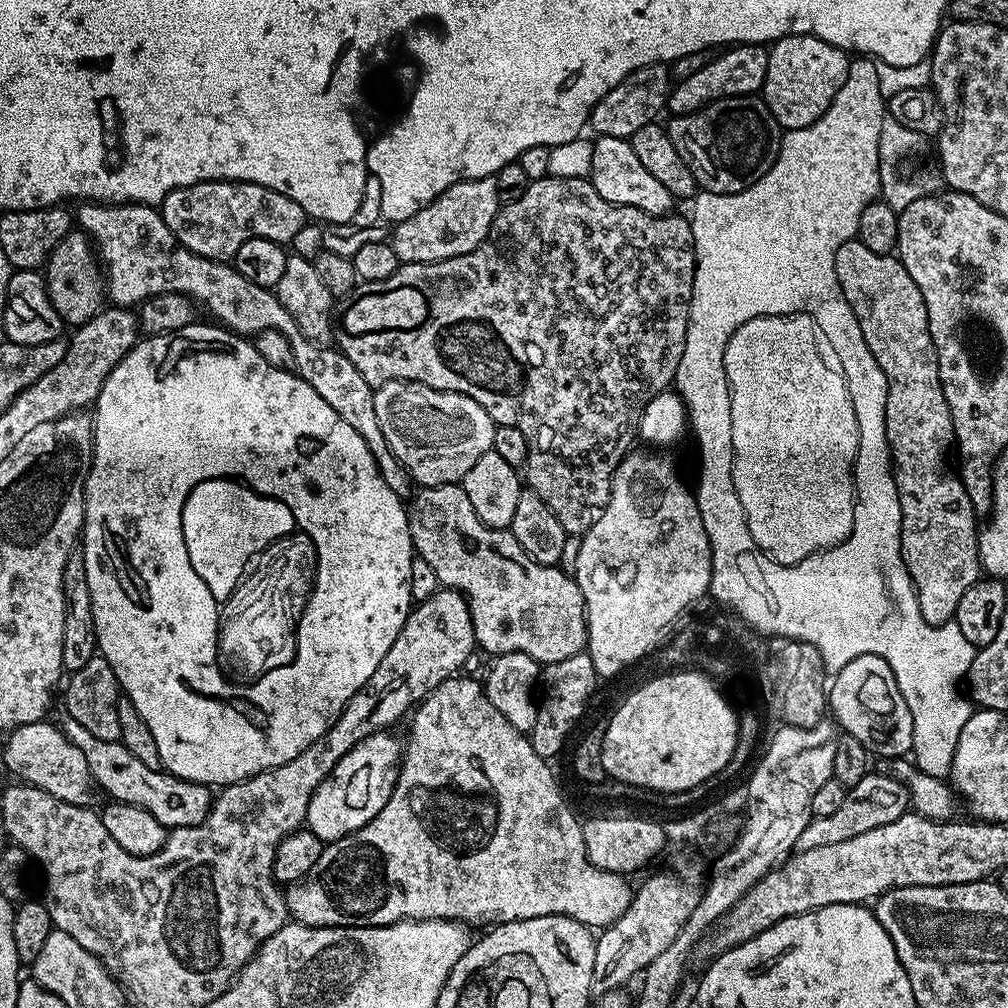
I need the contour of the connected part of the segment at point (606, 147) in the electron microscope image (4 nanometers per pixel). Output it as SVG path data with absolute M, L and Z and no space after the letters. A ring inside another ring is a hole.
M596 136L592 145L592 170L590 183L606 202L618 206L634 206L651 216L666 216L673 211L674 198L658 178L654 178L642 166L638 154L634 154L631 139L622 136Z

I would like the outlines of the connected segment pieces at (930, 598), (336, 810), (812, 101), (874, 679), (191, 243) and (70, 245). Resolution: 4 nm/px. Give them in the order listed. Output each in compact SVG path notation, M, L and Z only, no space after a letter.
M858 238L847 240L838 250L836 273L838 274L838 286L842 286L842 294L850 306L850 310L854 310L854 314L858 318L858 326L862 326L866 346L870 346L870 354L874 354L874 358L878 358L878 366L882 366L882 374L886 374L886 382L888 383L886 438L888 439L888 445L892 447L892 467L896 474L898 498L902 506L902 558L906 562L906 570L910 574L912 585L916 588L916 597L918 598L918 606L922 610L922 618L926 618L926 622L931 624L946 624L955 617L958 610L958 601L962 599L962 594L966 594L966 590L970 590L970 586L974 586L974 582L981 579L982 561L978 550L978 517L976 511L970 502L970 497L966 494L966 486L962 486L960 477L954 471L953 465L952 468L948 465L948 452L950 456L954 448L954 426L952 425L950 406L946 402L946 394L942 390L942 382L938 374L938 354L934 346L934 338L930 338L930 322L926 314L926 302L922 298L922 290L918 290L914 278L910 278L906 266L900 259L892 254L887 256L874 254L874 250L862 246L862 242Z
M388 730L370 734L358 742L358 746L354 746L346 758L337 762L334 770L316 787L310 798L307 831L322 841L331 842L366 826L366 822L370 822L370 818L374 818L378 810L386 806L396 785L402 759L401 737L399 740L392 734Z
M783 36L768 48L762 99L781 129L805 128L826 114L830 102L834 102L834 94L846 82L849 59L849 53L817 36Z
M859 656L831 677L826 704L836 717L835 723L847 735L858 738L872 754L904 756L910 748L910 721L906 698L898 690L894 670L877 656Z
M203 180L194 186L175 188L166 194L166 198L158 205L161 218L170 226L174 238L186 250L198 254L202 258L211 260L235 261L238 254L238 246L250 238L270 238L270 242L291 245L292 239L298 230L306 223L306 217L302 206L294 202L294 198L286 198L286 194L278 194L278 190L270 190L266 186L258 186L241 180Z
M73 230L54 246L46 261L46 283L50 302L54 302L54 310L64 319L65 325L79 326L90 322L90 318L98 315L106 304L106 285L102 275L102 265L97 257L95 247L88 239L87 232Z

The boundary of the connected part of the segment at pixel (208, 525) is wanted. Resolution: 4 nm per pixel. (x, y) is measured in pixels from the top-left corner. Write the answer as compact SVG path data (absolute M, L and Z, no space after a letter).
M231 478L198 482L198 486L190 490L182 510L182 538L186 542L186 551L192 556L196 570L206 578L206 586L212 588L218 598L224 598L234 582L240 584L244 564L256 556L258 550L264 549L273 538L292 532L295 525L296 519L294 514L290 514L290 506L272 496L262 496L250 490L247 484Z

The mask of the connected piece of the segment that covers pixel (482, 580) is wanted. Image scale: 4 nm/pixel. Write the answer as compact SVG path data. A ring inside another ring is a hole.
M460 484L420 488L417 493L416 497L414 497L415 495L411 497L411 500L413 499L412 504L410 500L410 503L407 505L408 529L410 530L410 538L412 539L415 555L428 563L430 570L434 570L437 581L443 587L450 588L453 592L458 592L467 599L477 645L481 649L484 647L489 652L489 657L495 658L502 654L521 652L522 654L530 654L530 658L534 658L543 666L553 664L554 662L562 662L562 658L570 658L574 654L585 651L588 642L588 623L584 617L584 599L582 598L582 590L569 573L559 566L534 562L528 557L526 550L522 550L522 546L518 546L518 538L514 538L514 534L508 528L492 528L490 525L484 524L482 518L478 518L474 506L470 506L470 498Z

